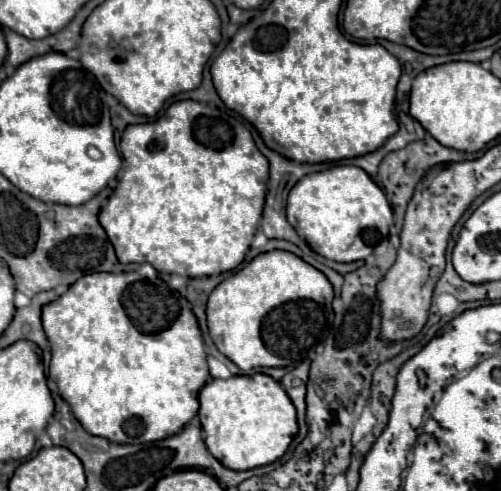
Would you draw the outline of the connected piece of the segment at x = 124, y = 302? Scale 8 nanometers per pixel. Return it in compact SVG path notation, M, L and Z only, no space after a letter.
M97 272L97 274L87 274L79 278L69 290L57 298L55 302L47 304L43 308L43 328L51 344L51 364L49 364L49 376L55 378L59 394L63 400L71 406L71 412L79 420L79 424L93 436L107 438L117 444L147 444L147 442L157 442L165 440L167 436L173 436L181 428L189 424L191 418L197 416L199 410L199 400L197 394L203 388L203 384L209 380L209 368L207 368L207 354L203 350L203 336L199 336L199 324L195 314L191 312L191 304L179 296L175 296L169 288L157 286L151 280L139 276L137 272L123 272L123 274L109 274L109 272Z

